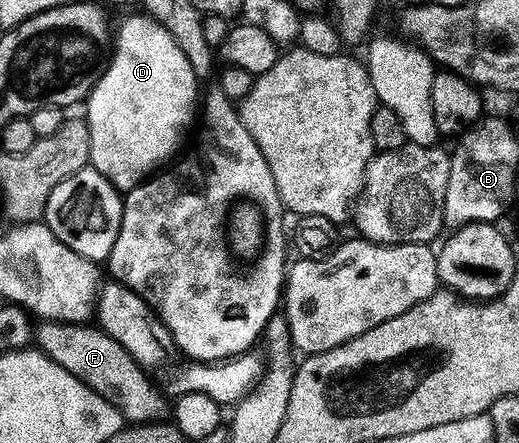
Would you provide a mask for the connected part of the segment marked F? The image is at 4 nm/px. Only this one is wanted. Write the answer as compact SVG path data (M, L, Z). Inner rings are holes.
M42 321L34 329L34 343L38 351L58 362L73 377L79 378L89 389L111 402L128 423L158 423L169 412L169 404L162 391L147 378L141 365L98 325Z

